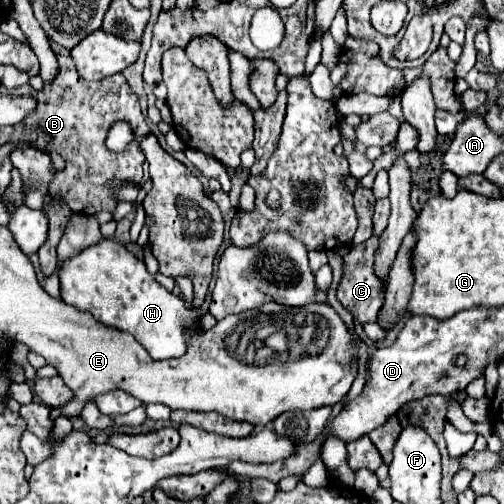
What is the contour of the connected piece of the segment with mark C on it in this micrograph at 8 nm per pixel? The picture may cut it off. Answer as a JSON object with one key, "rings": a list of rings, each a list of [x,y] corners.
{"rings":[[[372,234],[366,242],[362,244],[350,244],[348,252],[342,256],[344,260],[344,274],[342,274],[342,280],[338,284],[338,290],[336,290],[336,298],[342,302],[342,306],[360,322],[360,324],[366,324],[366,322],[376,322],[378,318],[378,308],[382,306],[384,302],[384,282],[380,276],[374,274],[374,256],[376,256],[376,250],[378,250],[378,244],[380,244],[380,236]]]}

